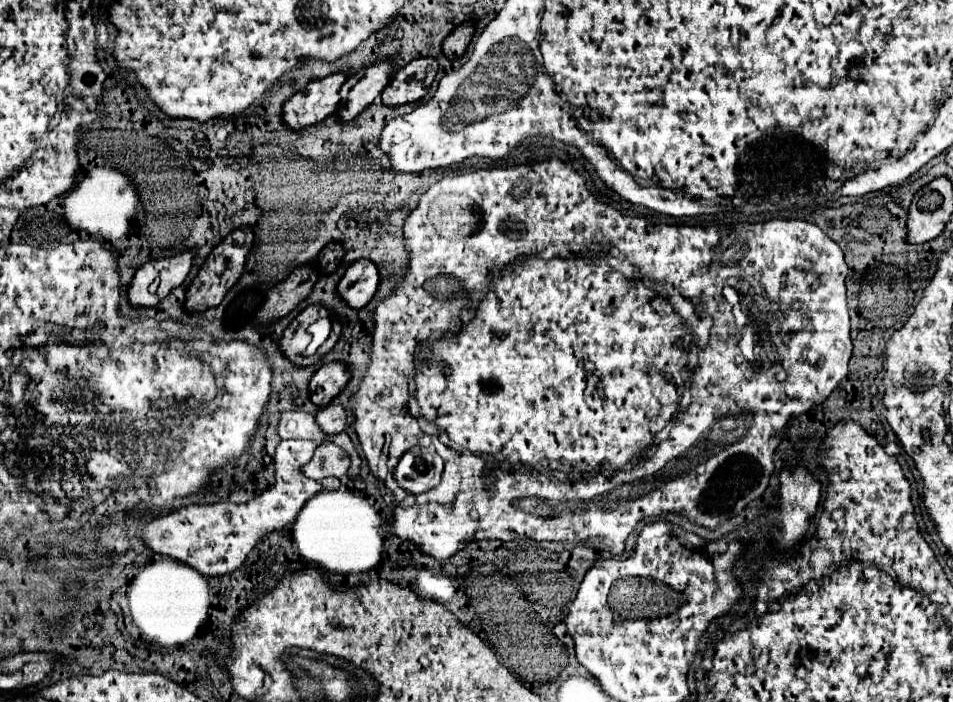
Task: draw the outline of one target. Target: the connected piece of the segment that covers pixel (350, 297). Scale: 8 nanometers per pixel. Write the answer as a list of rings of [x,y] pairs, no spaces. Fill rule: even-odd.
[[[370,259],[354,261],[344,277],[338,283],[338,293],[346,299],[346,303],[354,309],[362,309],[370,303],[380,287],[380,273],[376,263]]]

